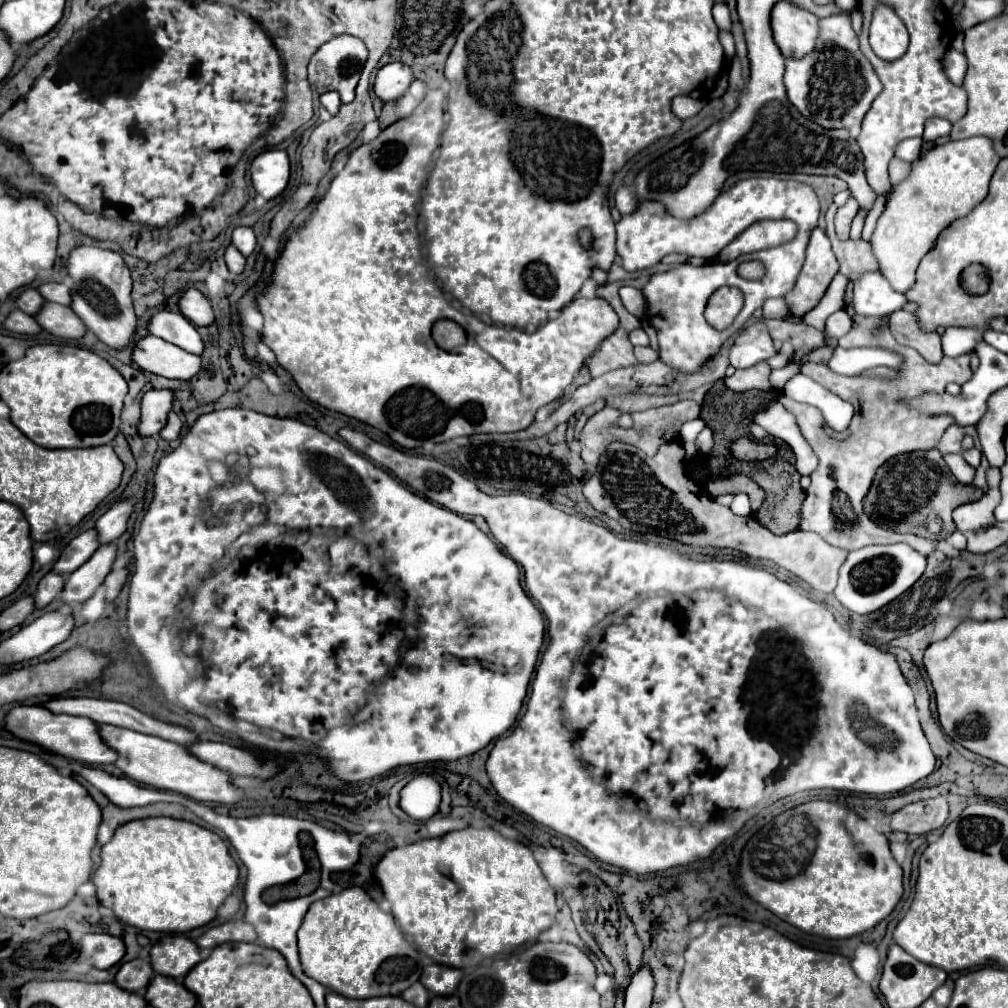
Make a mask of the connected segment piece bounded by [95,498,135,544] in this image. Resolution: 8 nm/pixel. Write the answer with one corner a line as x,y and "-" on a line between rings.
125,498
113,504
111,510
107,510
95,524
95,528
99,530
101,544
117,540
127,530
127,522
133,512
135,512
135,498

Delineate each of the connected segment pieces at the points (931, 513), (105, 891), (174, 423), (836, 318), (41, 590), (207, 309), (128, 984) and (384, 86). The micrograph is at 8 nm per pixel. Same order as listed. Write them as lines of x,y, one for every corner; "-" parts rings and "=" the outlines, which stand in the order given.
937,448
927,452
911,452
895,456
885,462
873,480
869,494
865,496
865,512
885,528
895,532
911,532
929,540
943,540
955,532
951,512
965,504
979,500
983,490
973,484
961,484
951,474
=
145,818
131,820
115,830
113,840
101,848
101,866
93,874
93,884
97,888
97,900
111,908
119,920
141,930
187,932
215,918
217,908
237,886
237,878
239,868
227,844
215,832
185,820
=
171,412
171,414
169,414
169,420
167,420
167,426
165,426
159,434
161,434
161,438
165,438
165,440
177,440
179,434
181,434
181,428
183,428
183,422
181,422
179,414
177,414
177,412
=
839,310
837,314
829,316
825,322
825,340
833,338
839,340
841,336
845,336
851,330
851,318
847,316
845,310
=
49,572
47,576
43,576
43,580
39,582
39,588
35,592
35,606
37,608
45,608
49,602
53,602
65,584
65,576
57,574
57,572
=
193,286
183,292
179,300
179,310
195,326
211,326
215,322
215,310
211,302
=
131,960
119,968
115,982
123,990
139,992
149,984
151,978
153,978
153,968
145,960
=
389,62
377,70
373,92
383,102
391,102
391,100
401,98
407,92
407,88
411,86
411,82
413,82
413,70
407,64

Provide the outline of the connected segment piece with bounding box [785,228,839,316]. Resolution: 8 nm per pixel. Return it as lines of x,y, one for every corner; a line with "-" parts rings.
815,228
807,246
805,266
797,278
795,288
785,296
793,310
793,316
803,316
817,306
837,270
839,264
831,252
831,242
825,230

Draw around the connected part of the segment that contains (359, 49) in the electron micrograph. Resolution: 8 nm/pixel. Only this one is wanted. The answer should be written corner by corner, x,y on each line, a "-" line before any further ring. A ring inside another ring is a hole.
335,36
331,42
323,44
309,62
309,82
317,88
319,94
335,90
341,96
343,104
353,102
355,98
355,86
359,82
359,74
363,70
363,64
367,60
367,48
361,40
353,36

